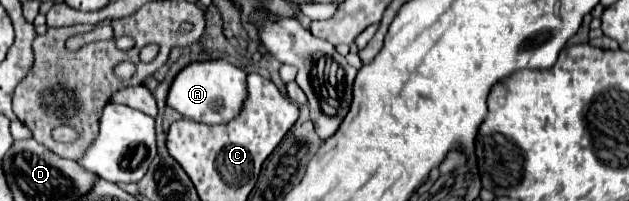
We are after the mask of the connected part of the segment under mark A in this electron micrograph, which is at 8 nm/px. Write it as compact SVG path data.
M227 60L195 62L181 70L169 90L167 106L173 106L181 116L205 124L223 124L237 118L247 100L247 72Z

